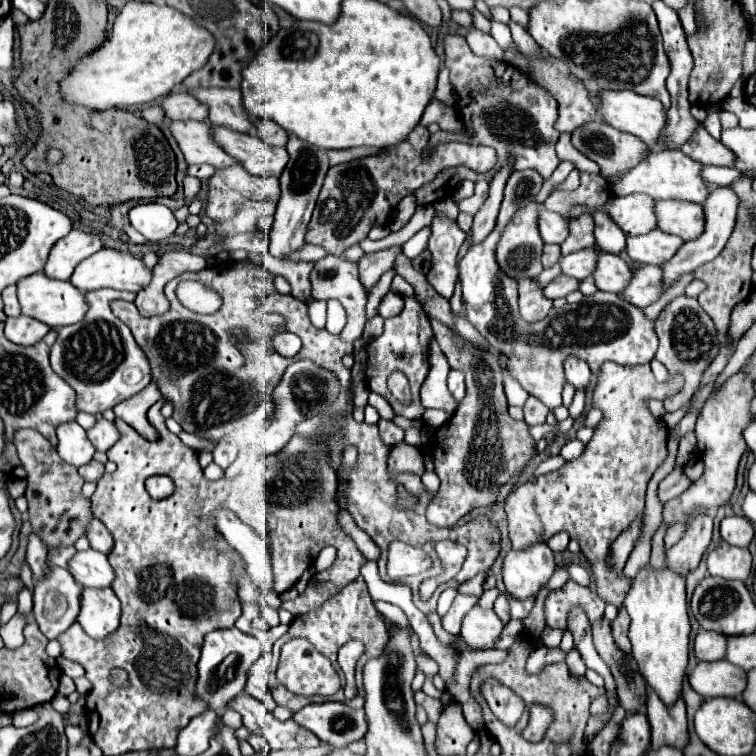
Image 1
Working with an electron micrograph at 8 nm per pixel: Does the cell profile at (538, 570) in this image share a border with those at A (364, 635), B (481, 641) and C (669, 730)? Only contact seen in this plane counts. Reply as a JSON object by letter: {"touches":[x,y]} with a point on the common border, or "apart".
{"A":"apart","B":"apart","C":"apart"}

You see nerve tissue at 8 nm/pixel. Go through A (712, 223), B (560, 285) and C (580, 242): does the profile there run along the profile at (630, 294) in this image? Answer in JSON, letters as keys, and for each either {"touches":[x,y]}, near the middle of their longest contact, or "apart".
{"A":{"touches":[661,279]},"B":"apart","C":"apart"}

